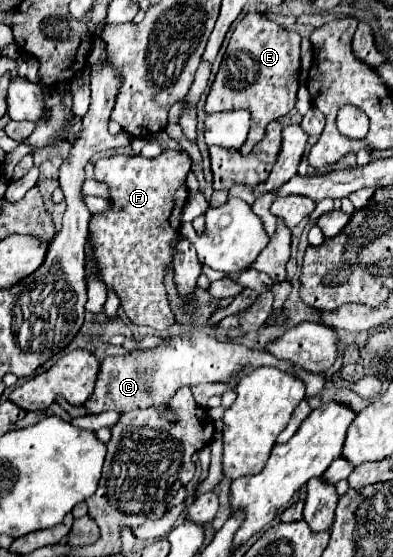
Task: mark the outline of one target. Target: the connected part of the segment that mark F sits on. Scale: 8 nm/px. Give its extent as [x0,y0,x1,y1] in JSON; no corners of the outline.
[90,150,188,330]

